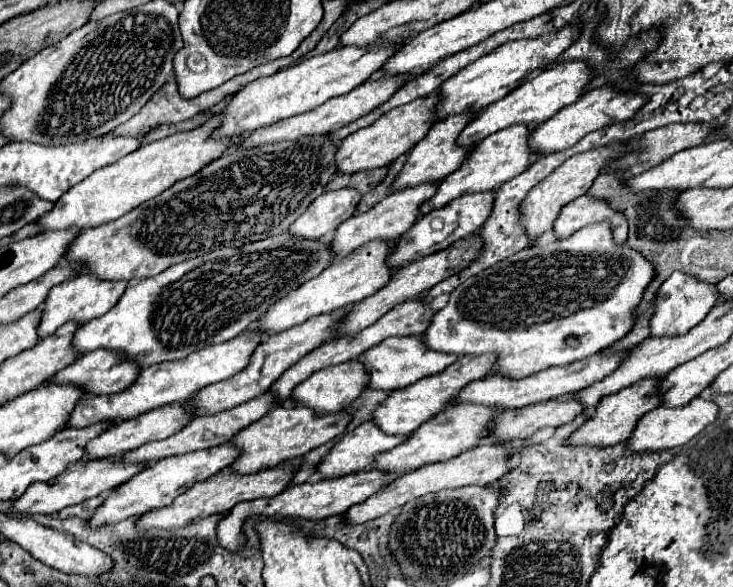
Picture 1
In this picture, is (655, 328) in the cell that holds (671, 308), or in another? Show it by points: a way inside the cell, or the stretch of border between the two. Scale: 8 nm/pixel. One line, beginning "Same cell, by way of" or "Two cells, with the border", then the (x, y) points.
Same cell, by way of (662, 318)

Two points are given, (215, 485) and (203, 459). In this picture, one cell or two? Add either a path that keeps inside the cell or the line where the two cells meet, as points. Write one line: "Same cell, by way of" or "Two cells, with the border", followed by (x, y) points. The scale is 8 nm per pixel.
Two cells, with the border (142, 516), (149, 511), (170, 506), (190, 486), (203, 482), (218, 472), (229, 469)

